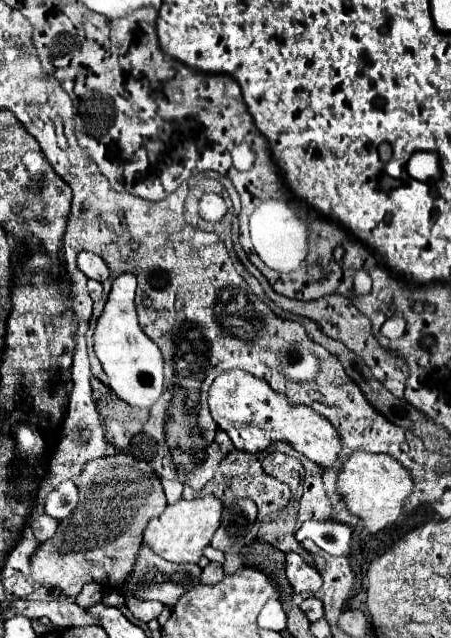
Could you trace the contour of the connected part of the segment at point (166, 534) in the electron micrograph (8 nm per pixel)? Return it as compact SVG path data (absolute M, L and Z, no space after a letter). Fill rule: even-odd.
M207 495L207 497L197 497L193 501L179 499L173 505L167 505L167 509L159 515L153 517L143 531L143 545L153 549L159 557L173 561L173 563L197 563L203 555L203 547L209 545L211 535L217 531L221 523L221 511L223 505L219 499Z

